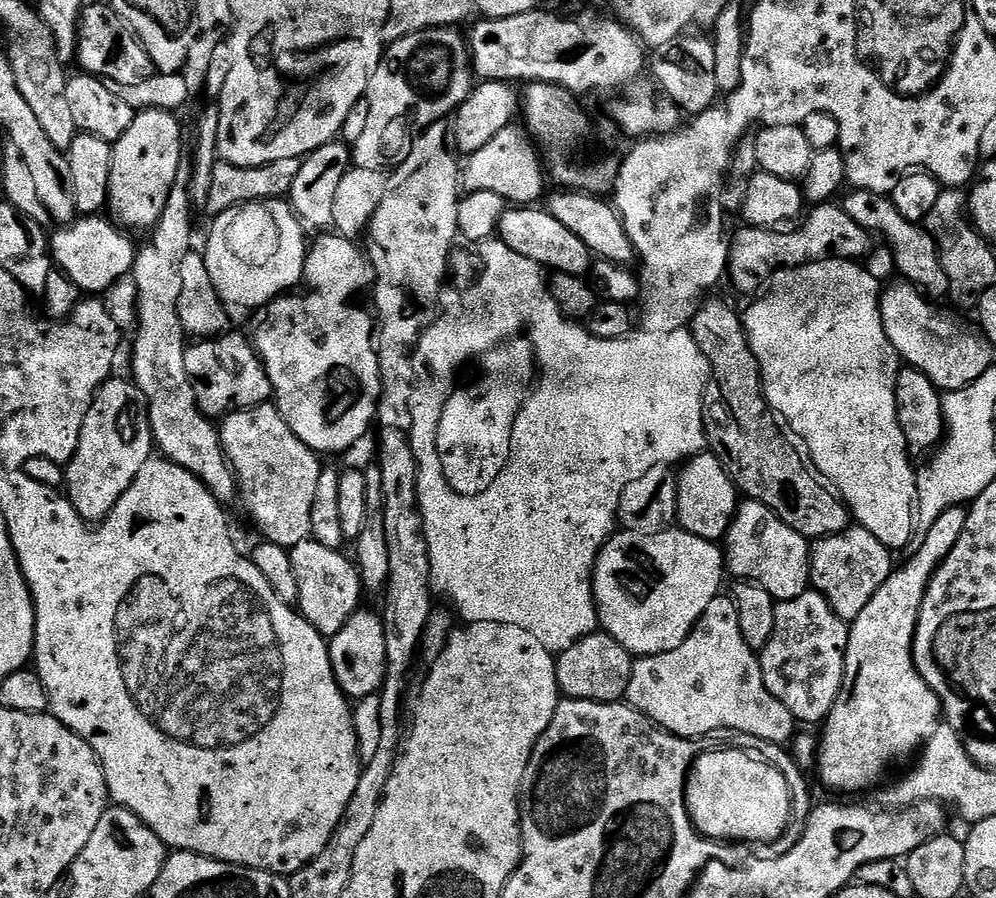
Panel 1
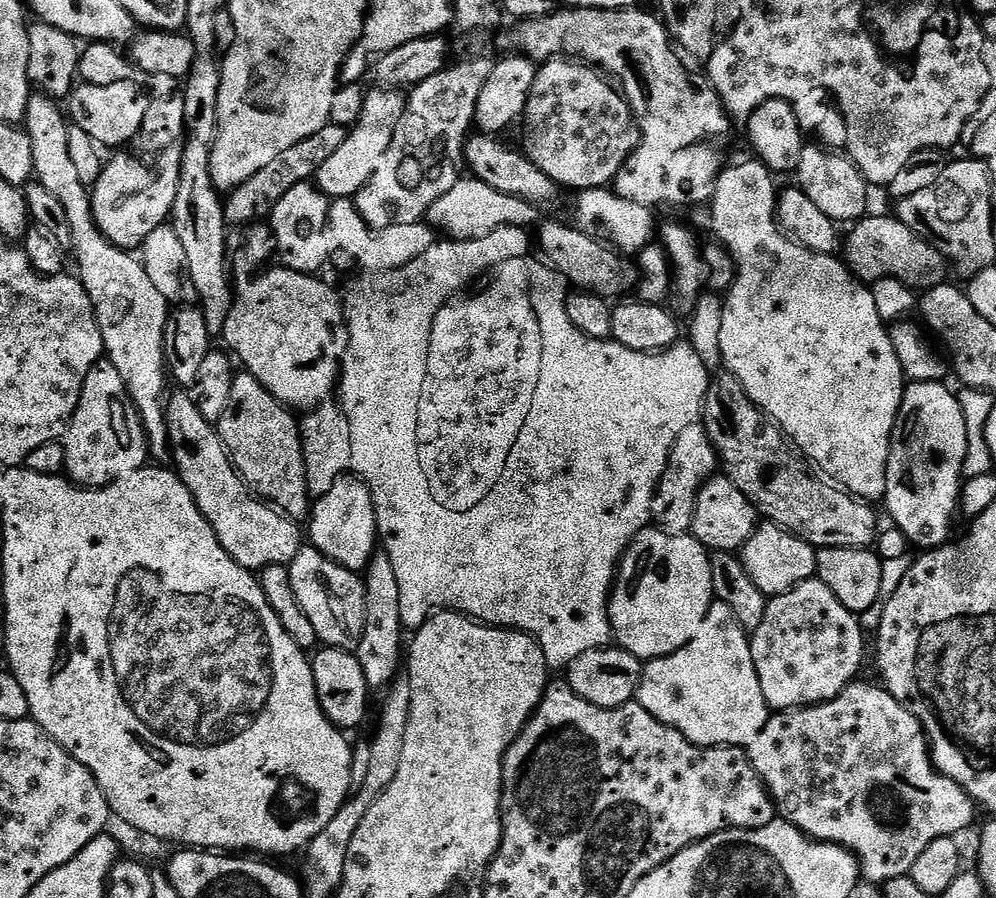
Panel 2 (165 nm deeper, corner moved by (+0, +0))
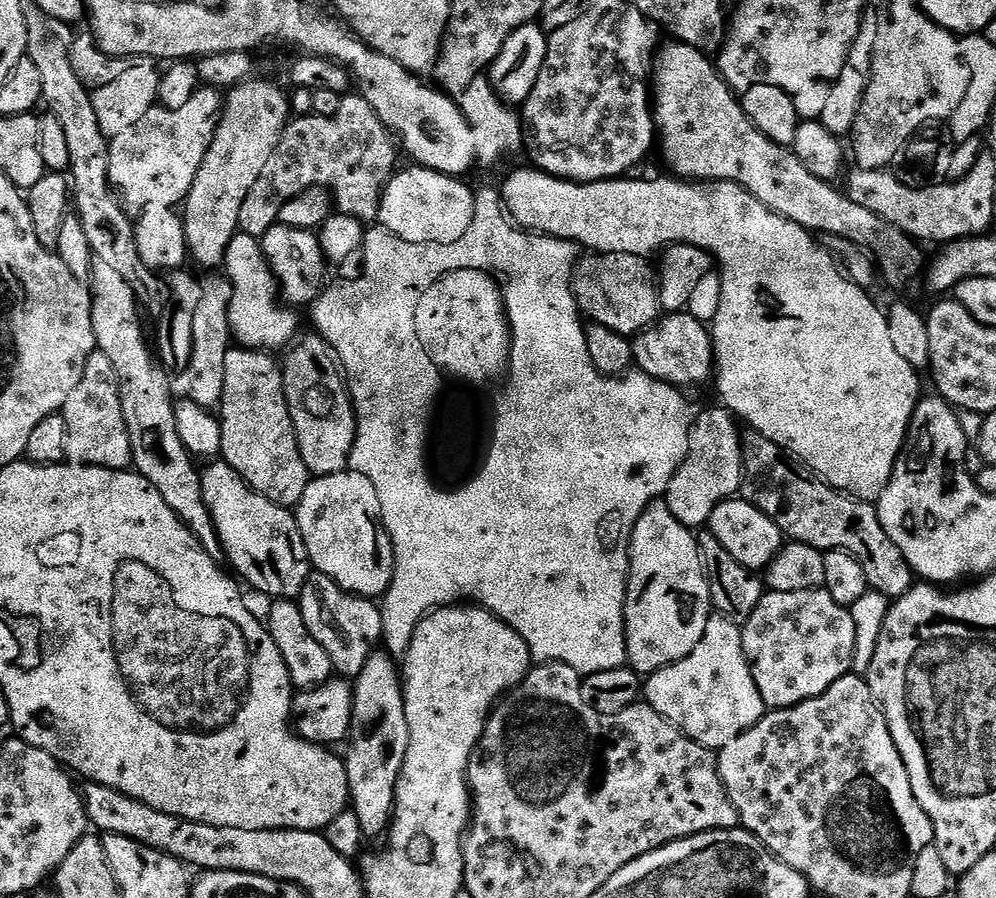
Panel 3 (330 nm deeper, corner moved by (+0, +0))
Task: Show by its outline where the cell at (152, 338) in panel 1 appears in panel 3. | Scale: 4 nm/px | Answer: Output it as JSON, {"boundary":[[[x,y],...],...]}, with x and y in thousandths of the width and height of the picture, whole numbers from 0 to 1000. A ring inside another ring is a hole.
{"boundary":[[[206,516],[201,536],[205,558],[221,597],[221,609],[237,631],[236,640],[265,664],[297,668],[311,640],[311,625],[296,573],[256,548],[230,517]]]}

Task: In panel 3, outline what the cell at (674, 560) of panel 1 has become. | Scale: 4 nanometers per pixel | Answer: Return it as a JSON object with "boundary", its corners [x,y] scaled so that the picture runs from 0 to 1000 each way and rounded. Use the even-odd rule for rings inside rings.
{"boundary":[[[666,556],[655,558],[641,577],[641,581],[635,591],[635,601],[631,606],[631,660],[627,667],[627,709],[631,720],[631,739],[635,747],[644,751],[654,751],[660,748],[662,744],[679,739],[685,733],[689,733],[689,728],[693,728],[693,724],[697,724],[697,719],[701,719],[701,715],[705,715],[705,706],[709,702],[711,689],[716,685],[717,678],[715,667],[713,666],[713,653],[709,648],[709,639],[705,635],[703,609],[699,602],[696,589],[690,588],[685,581],[681,581],[681,577],[677,577],[677,572],[673,572],[673,563],[667,560]]]}

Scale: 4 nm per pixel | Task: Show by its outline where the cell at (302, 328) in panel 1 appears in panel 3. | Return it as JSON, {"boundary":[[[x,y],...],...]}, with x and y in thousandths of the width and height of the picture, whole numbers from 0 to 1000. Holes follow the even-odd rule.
{"boundary":[[[237,262],[227,278],[223,298],[233,316],[229,353],[236,382],[262,390],[288,389],[299,374],[298,349],[283,337],[277,306],[265,286],[262,268],[256,263]]]}

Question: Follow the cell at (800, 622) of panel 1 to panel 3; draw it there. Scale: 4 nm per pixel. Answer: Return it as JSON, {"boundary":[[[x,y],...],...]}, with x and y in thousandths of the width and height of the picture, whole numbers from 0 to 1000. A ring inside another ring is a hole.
{"boundary":[[[826,654],[800,659],[768,658],[757,684],[753,684],[745,697],[745,719],[757,751],[757,764],[761,764],[761,773],[765,773],[768,790],[796,788],[813,777],[821,777],[833,768],[841,755],[852,752],[855,748],[858,709],[854,680],[837,670]]]}

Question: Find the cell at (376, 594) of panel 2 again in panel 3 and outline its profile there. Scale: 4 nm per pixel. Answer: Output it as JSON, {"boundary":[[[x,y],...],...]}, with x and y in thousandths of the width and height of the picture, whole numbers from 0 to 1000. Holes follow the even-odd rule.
{"boundary":[[[389,725],[373,726],[371,733],[367,733],[367,742],[363,742],[355,755],[353,813],[348,829],[349,842],[346,841],[344,847],[349,867],[351,903],[359,906],[366,932],[385,932],[394,916],[394,904],[398,900],[398,872],[410,834],[404,748]]]}

